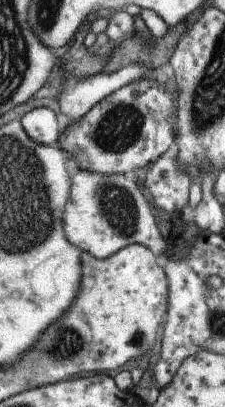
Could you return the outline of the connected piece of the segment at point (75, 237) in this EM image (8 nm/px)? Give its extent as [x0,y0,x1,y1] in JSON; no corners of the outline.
[61,168,166,259]

